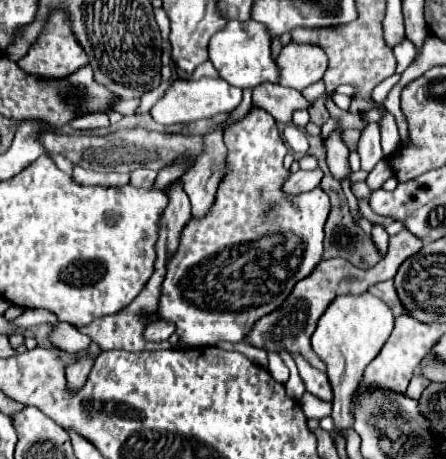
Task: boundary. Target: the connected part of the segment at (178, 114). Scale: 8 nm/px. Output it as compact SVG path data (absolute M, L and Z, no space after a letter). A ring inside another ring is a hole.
M204 77L200 81L174 81L172 87L166 91L166 95L152 107L154 121L162 125L174 125L174 123L190 123L196 119L210 119L218 113L228 113L236 109L242 101L242 89L226 83L222 77Z

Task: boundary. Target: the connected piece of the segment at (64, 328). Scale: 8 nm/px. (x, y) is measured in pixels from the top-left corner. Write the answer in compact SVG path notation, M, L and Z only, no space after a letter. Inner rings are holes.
M58 321L56 325L52 325L52 331L48 335L48 341L52 347L58 347L60 351L66 353L82 353L86 355L90 349L92 339L84 333L80 333L76 329L76 325L66 323L66 321Z

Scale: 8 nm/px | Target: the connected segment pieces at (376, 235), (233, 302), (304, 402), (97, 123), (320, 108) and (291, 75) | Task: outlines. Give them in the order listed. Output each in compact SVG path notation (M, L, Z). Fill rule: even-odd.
M376 223L376 225L372 227L372 239L374 239L376 243L378 243L380 251L382 251L382 253L386 253L386 249L388 249L388 239L390 239L390 235L386 233L386 227L384 227L384 225Z
M252 105L250 111L244 115L244 119L232 123L230 127L226 127L224 131L224 143L226 147L230 149L230 171L228 175L224 177L224 181L220 183L218 191L216 191L216 201L214 205L210 207L210 211L204 215L204 217L198 217L198 219L192 219L184 229L182 229L182 235L180 235L180 249L170 257L168 265L166 265L166 275L164 275L164 281L162 281L162 289L160 289L160 301L158 301L158 311L152 313L152 315L146 315L146 321L152 323L152 321L168 321L176 327L176 335L180 337L180 343L188 345L188 347L210 347L210 345L216 345L218 341L230 341L230 343L236 343L236 341L242 341L244 335L250 331L252 323L256 319L260 319L262 315L274 311L274 307L280 307L282 305L282 299L286 299L286 295L290 293L290 287L294 287L294 283L298 279L304 279L316 265L318 261L322 259L322 241L324 241L324 223L328 219L328 213L330 213L330 199L328 195L324 193L322 187L316 187L312 191L306 191L306 193L296 193L296 195L288 195L282 191L282 185L288 181L288 177L292 175L290 169L284 167L284 157L288 153L288 147L286 143L282 141L280 137L280 131L276 127L276 121L274 117L264 111L262 107L258 105ZM186 259L190 261L190 267L186 267ZM254 265L260 265L260 267L266 267L266 287L264 287L264 269L260 271L252 271Z
M308 391L300 399L300 407L308 419L322 419L322 417L330 415L330 411L332 411L332 405L328 401L322 401L320 397L316 397Z
M82 115L82 119L74 119L74 123L70 123L74 129L104 129L110 127L108 115Z
M326 95L322 97L322 99L318 99L318 101L314 101L312 103L312 107L308 109L308 113L310 113L310 123L316 123L318 127L322 127L326 121L328 121L328 111L326 111L326 107L324 107L324 99L326 99Z
M288 43L278 55L278 85L302 91L308 85L320 81L326 67L328 59L320 47Z

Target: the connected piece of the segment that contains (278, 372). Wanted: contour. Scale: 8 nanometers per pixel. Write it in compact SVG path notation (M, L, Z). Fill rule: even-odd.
M268 353L268 361L270 361L270 375L282 383L285 384L289 379L289 369L284 365L284 361L280 359L278 353Z

